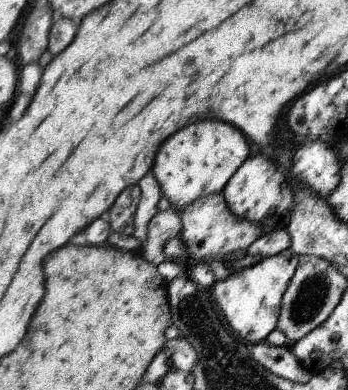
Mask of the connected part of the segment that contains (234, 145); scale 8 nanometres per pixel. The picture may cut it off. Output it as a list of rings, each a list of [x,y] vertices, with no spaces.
[[[211,119],[211,121],[199,121],[195,125],[187,125],[187,129],[181,129],[179,133],[175,133],[175,137],[171,137],[171,141],[167,141],[167,145],[163,145],[163,149],[159,149],[159,161],[155,161],[155,169],[151,169],[162,196],[171,203],[171,207],[183,211],[203,197],[221,194],[245,163],[245,159],[249,157],[247,141],[239,129],[235,129],[223,121]]]

